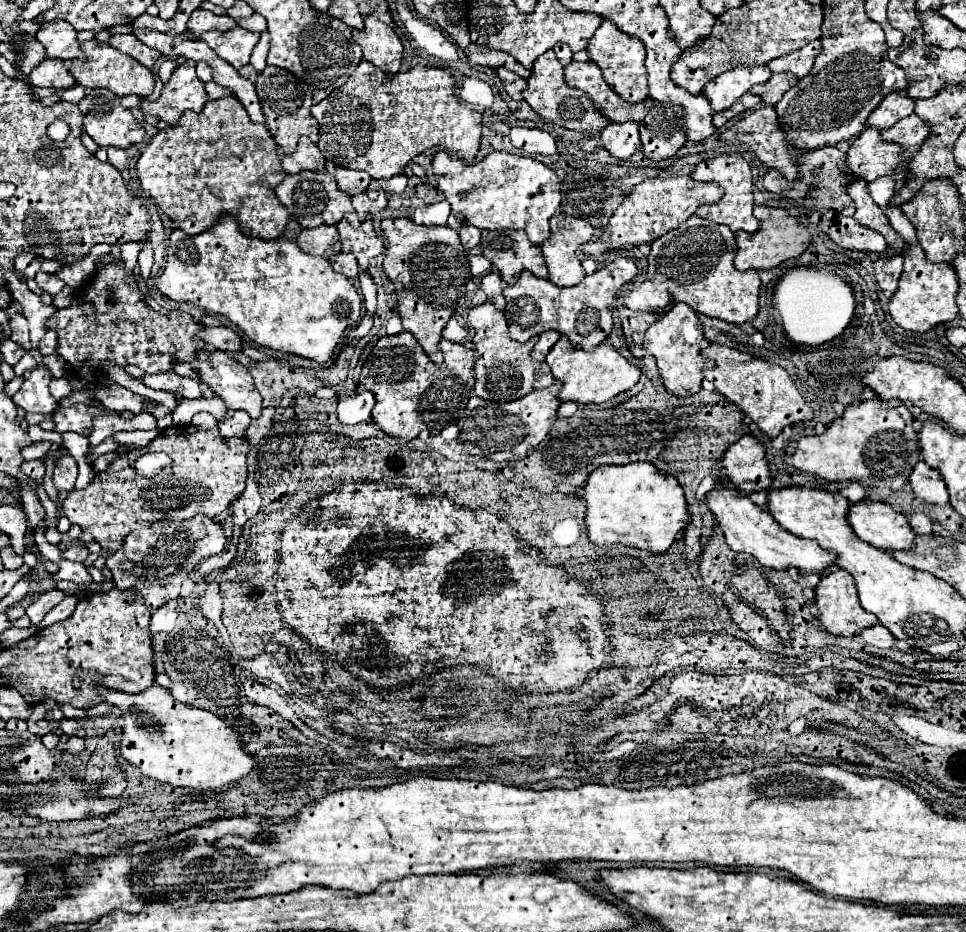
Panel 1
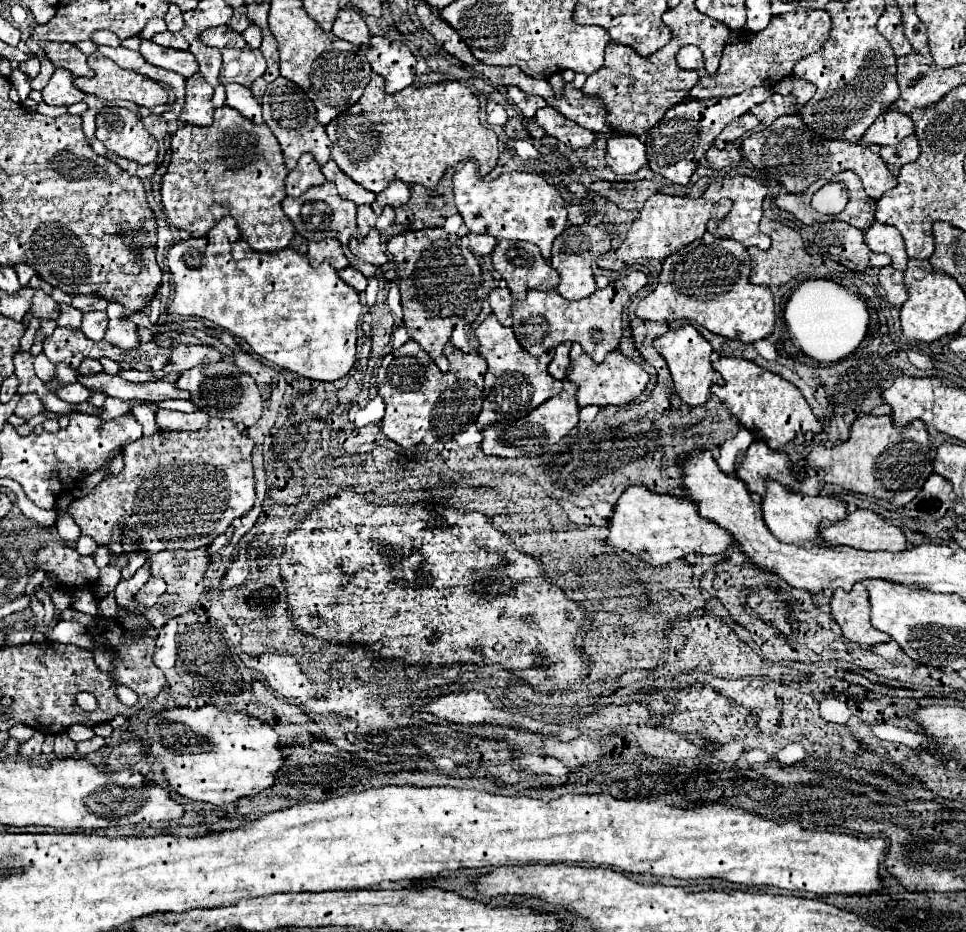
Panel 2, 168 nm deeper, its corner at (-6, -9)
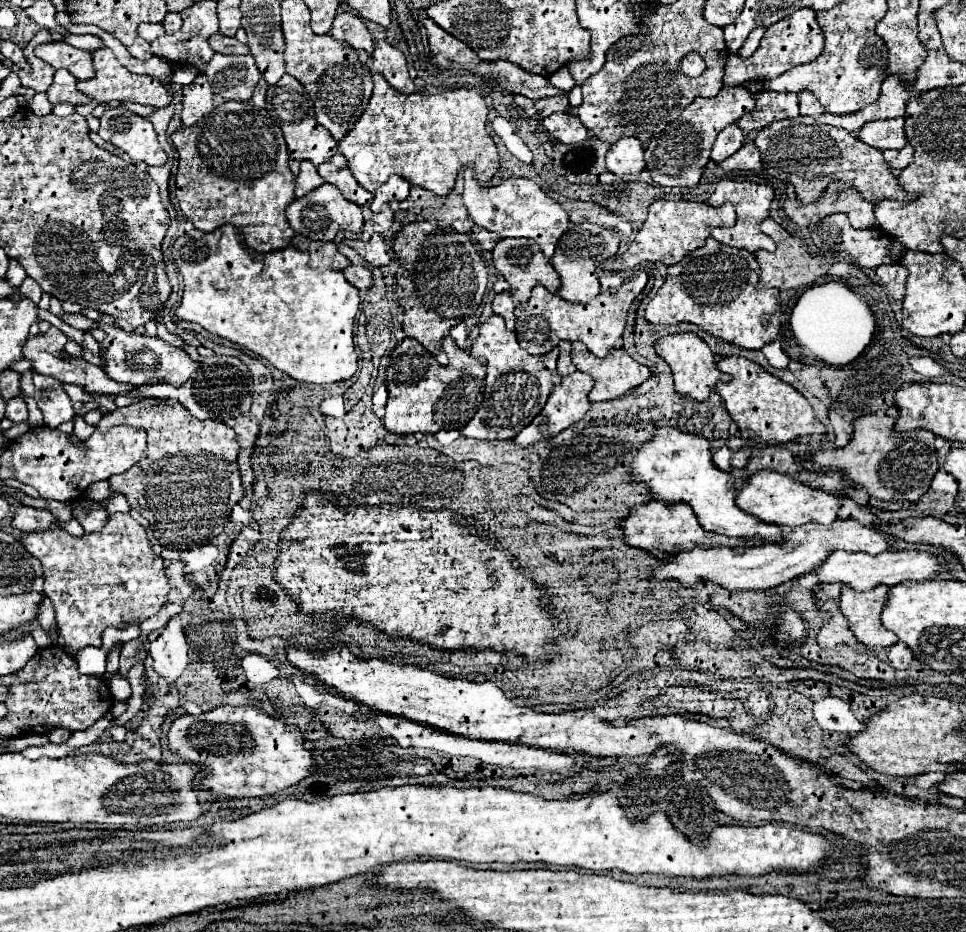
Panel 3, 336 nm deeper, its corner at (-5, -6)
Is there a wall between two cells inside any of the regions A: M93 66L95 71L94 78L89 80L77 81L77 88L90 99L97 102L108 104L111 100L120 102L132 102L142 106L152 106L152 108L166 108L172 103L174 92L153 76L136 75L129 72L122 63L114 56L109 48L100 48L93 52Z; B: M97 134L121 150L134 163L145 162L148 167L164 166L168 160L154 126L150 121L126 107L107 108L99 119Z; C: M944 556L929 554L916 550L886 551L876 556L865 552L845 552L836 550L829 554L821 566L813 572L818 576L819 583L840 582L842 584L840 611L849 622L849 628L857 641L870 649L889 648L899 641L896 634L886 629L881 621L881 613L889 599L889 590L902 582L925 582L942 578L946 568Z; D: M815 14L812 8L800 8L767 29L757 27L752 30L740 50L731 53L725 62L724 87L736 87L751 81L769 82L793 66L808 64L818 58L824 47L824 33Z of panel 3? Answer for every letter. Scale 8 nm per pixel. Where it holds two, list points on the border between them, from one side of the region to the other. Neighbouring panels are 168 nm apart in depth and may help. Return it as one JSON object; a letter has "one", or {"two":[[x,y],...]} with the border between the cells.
{"A":"one","B":"one","C":{"two":[[842,585],[850,585],[856,590],[866,590],[880,584],[890,587]]},"D":{"two":[[765,29],[757,47],[748,57],[740,57],[735,54]]}}

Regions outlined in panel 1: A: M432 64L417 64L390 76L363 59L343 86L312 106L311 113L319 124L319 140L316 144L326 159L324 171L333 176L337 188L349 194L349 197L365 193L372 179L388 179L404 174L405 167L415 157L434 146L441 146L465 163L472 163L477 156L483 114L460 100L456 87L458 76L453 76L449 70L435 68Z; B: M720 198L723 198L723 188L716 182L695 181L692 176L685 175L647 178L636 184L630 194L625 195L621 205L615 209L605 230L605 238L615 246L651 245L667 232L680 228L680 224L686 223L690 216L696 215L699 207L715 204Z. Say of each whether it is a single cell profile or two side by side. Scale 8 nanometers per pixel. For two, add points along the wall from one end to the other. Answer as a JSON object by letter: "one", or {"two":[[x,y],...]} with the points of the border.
{"A":{"two":[[326,161],[330,160],[342,167],[362,170],[372,178]]},"B":"one"}

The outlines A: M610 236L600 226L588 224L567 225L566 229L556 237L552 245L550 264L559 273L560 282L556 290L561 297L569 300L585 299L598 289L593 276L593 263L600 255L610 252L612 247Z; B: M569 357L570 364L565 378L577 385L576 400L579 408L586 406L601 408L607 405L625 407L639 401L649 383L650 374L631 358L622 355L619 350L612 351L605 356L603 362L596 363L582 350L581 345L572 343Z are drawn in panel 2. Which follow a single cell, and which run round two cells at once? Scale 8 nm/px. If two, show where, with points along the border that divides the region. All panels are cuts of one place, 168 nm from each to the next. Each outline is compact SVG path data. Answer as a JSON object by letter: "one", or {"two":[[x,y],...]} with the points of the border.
{"A":"one","B":"one"}

